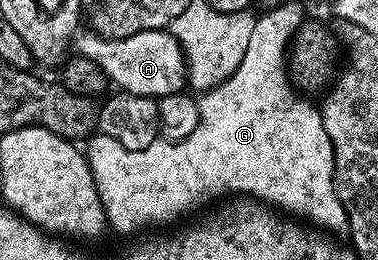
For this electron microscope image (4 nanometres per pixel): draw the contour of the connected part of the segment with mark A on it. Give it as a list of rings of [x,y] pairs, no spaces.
[[[168,30],[144,31],[122,39],[104,39],[101,35],[84,34],[76,36],[76,54],[90,58],[114,88],[128,95],[142,95],[152,99],[163,95],[176,95],[186,86],[185,56],[176,37]]]

